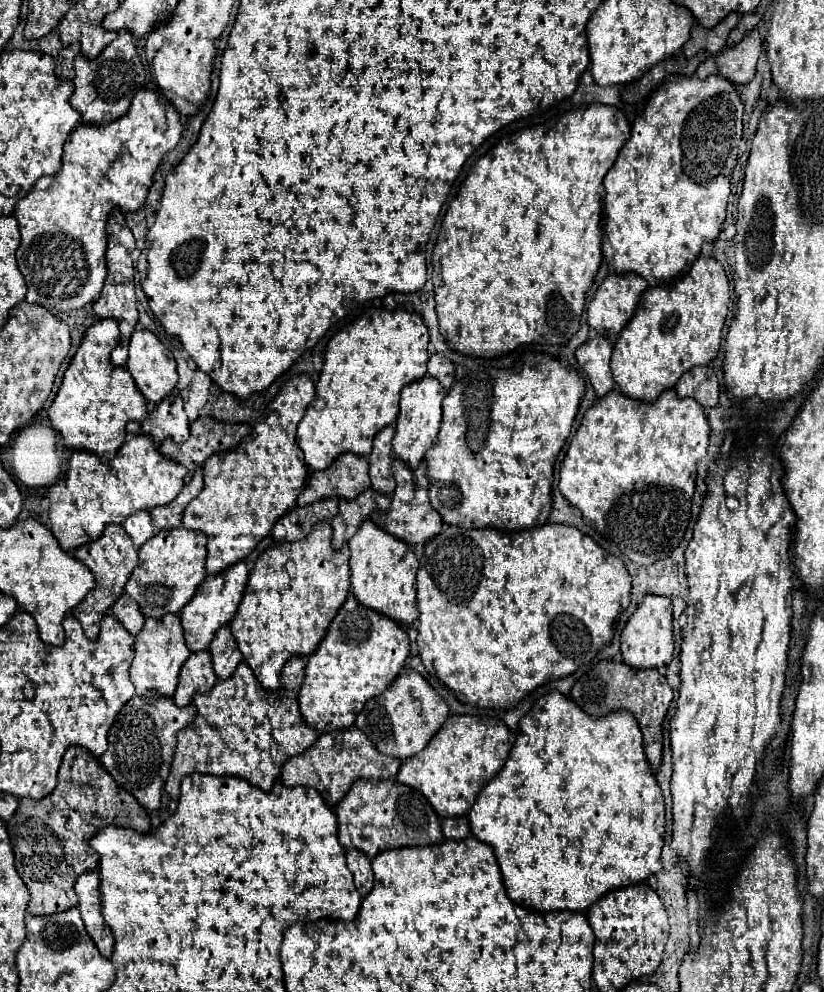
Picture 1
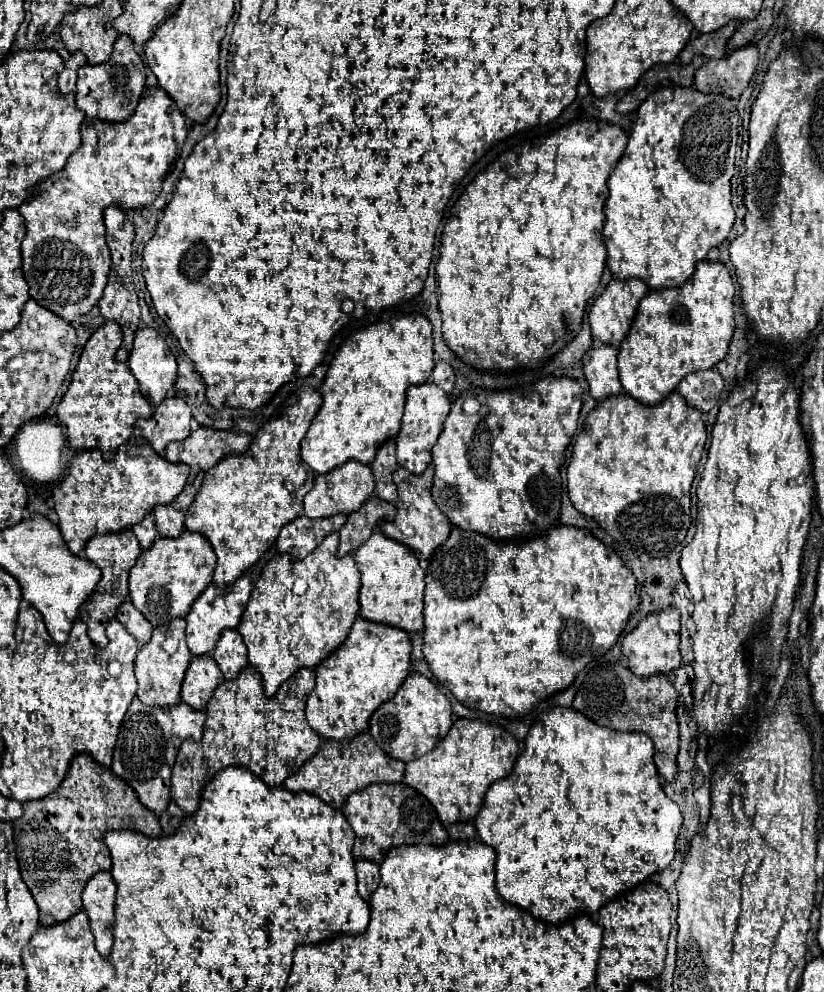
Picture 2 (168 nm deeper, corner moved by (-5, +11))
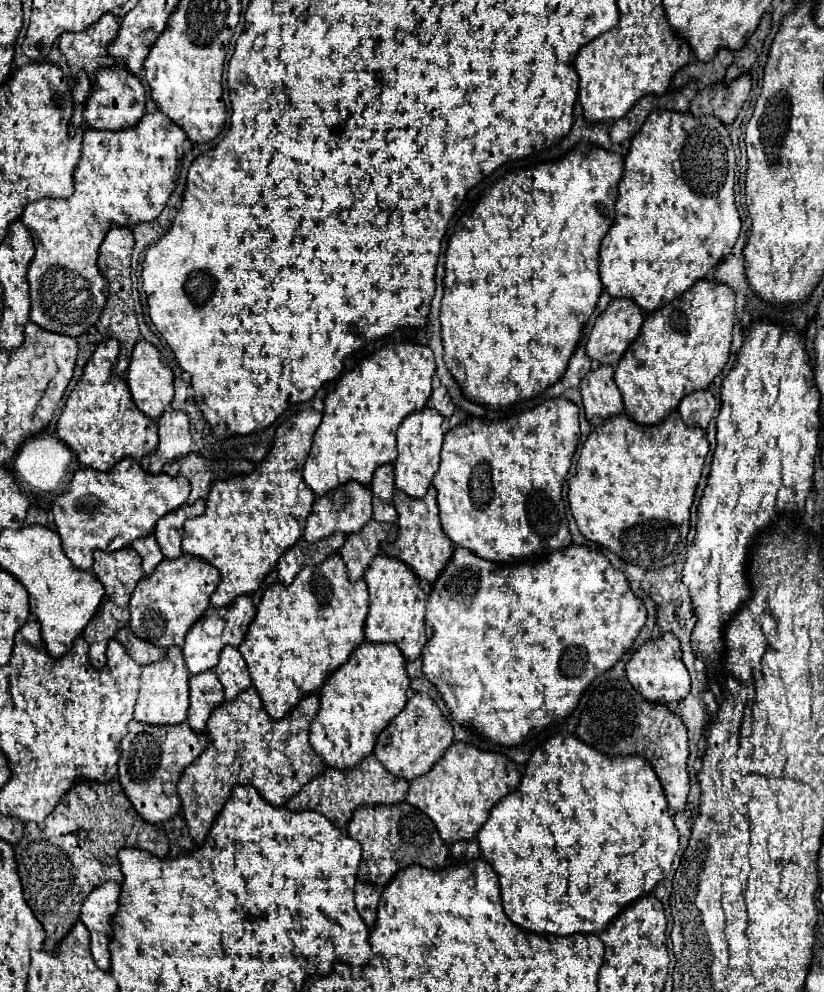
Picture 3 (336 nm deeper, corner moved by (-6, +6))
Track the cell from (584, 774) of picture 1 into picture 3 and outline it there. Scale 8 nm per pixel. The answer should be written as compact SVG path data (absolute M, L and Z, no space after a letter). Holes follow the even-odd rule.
M574 733L552 735L530 755L520 785L490 811L476 839L482 857L498 873L506 915L524 931L538 935L604 931L626 905L666 879L678 851L678 829L648 759L596 753Z

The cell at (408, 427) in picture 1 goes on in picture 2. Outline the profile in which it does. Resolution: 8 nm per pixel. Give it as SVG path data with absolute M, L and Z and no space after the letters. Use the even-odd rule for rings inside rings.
M433 382L409 388L401 430L399 430L397 438L395 438L397 464L399 466L403 466L405 470L409 470L413 474L423 474L423 470L431 462L431 448L435 446L435 442L437 442L437 438L441 434L441 428L443 428L443 422L445 422L449 410L451 410L449 396L439 386L435 386Z

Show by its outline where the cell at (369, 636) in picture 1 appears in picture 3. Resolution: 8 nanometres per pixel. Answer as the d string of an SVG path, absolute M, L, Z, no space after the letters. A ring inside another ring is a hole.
M360 643L350 659L328 675L320 689L320 709L310 725L310 743L336 769L354 767L372 753L374 741L408 701L406 659L396 643Z

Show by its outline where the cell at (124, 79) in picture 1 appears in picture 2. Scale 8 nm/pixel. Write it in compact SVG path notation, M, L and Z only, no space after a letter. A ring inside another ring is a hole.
M119 36L119 40L115 42L115 50L107 62L95 66L85 64L83 68L79 68L75 102L79 110L85 112L87 118L97 118L105 122L123 122L135 112L143 92L145 92L143 60L135 52L131 40L127 40L127 36Z

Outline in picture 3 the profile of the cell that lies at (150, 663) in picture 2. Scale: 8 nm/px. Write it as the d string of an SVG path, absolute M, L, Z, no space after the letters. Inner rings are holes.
M172 647L164 659L160 659L152 665L144 665L142 675L140 675L140 689L138 689L134 719L152 723L152 725L176 725L176 723L186 721L188 679L190 679L190 673L184 665L180 647Z

